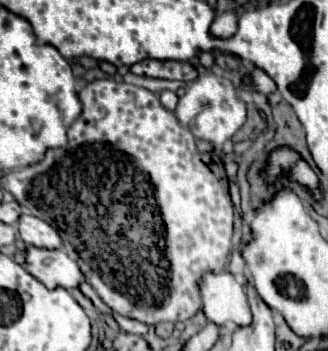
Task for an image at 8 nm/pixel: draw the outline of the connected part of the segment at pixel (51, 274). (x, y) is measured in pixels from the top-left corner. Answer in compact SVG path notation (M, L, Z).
M28 247L26 255L26 269L40 279L48 289L64 287L64 289L76 289L84 275L76 261L72 261L62 249L56 251L44 251L36 247Z

